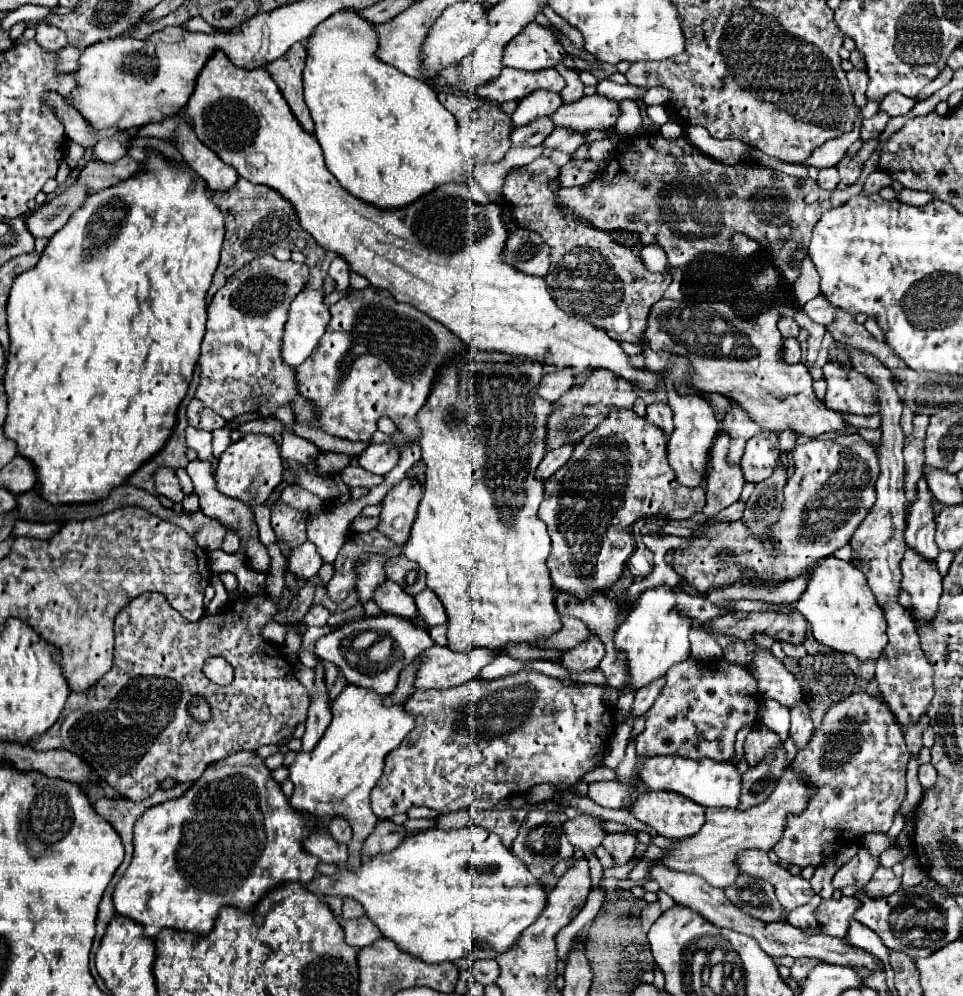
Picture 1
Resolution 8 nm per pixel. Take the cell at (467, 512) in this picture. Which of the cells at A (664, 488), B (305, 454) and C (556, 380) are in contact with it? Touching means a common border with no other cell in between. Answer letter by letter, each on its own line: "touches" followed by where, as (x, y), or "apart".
A: touches (549, 538)
B: apart
C: touches (539, 395)

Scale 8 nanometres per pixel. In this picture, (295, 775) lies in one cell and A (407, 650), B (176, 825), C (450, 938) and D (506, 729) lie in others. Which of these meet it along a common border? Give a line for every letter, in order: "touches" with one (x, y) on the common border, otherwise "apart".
A: touches (367, 687)
B: touches (298, 810)
C: touches (354, 869)
D: touches (386, 757)

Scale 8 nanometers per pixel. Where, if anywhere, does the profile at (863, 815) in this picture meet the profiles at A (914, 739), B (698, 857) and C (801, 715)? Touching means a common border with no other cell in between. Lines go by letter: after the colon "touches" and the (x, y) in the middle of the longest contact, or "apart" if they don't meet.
A: touches (905, 742)
B: touches (804, 808)
C: touches (808, 741)

